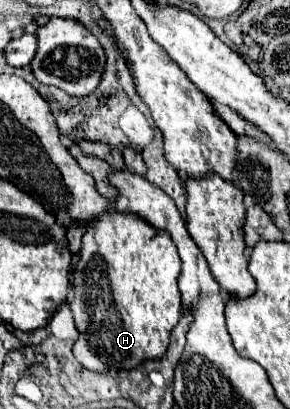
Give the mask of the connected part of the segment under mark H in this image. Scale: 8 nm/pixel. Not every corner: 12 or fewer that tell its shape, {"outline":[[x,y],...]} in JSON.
{"outline":[[90,221],[72,275],[90,371],[160,359],[180,319],[174,241]]}

